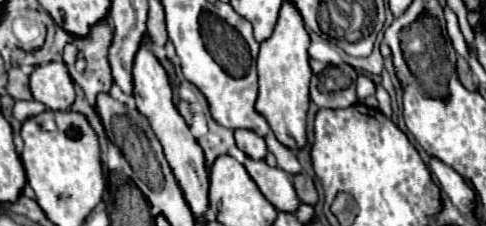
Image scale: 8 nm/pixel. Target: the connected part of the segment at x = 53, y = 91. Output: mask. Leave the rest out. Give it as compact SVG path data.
M64 63L38 65L30 75L30 91L52 111L66 111L74 103L74 81Z

